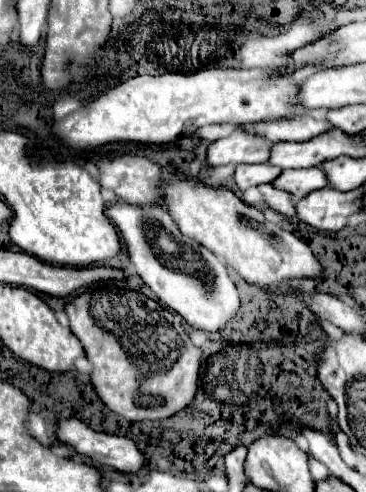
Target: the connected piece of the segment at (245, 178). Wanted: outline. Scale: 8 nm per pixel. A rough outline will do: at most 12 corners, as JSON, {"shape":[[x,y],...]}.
{"shape":[[241,164],[235,170],[239,190],[275,180],[281,170],[269,164]]}

